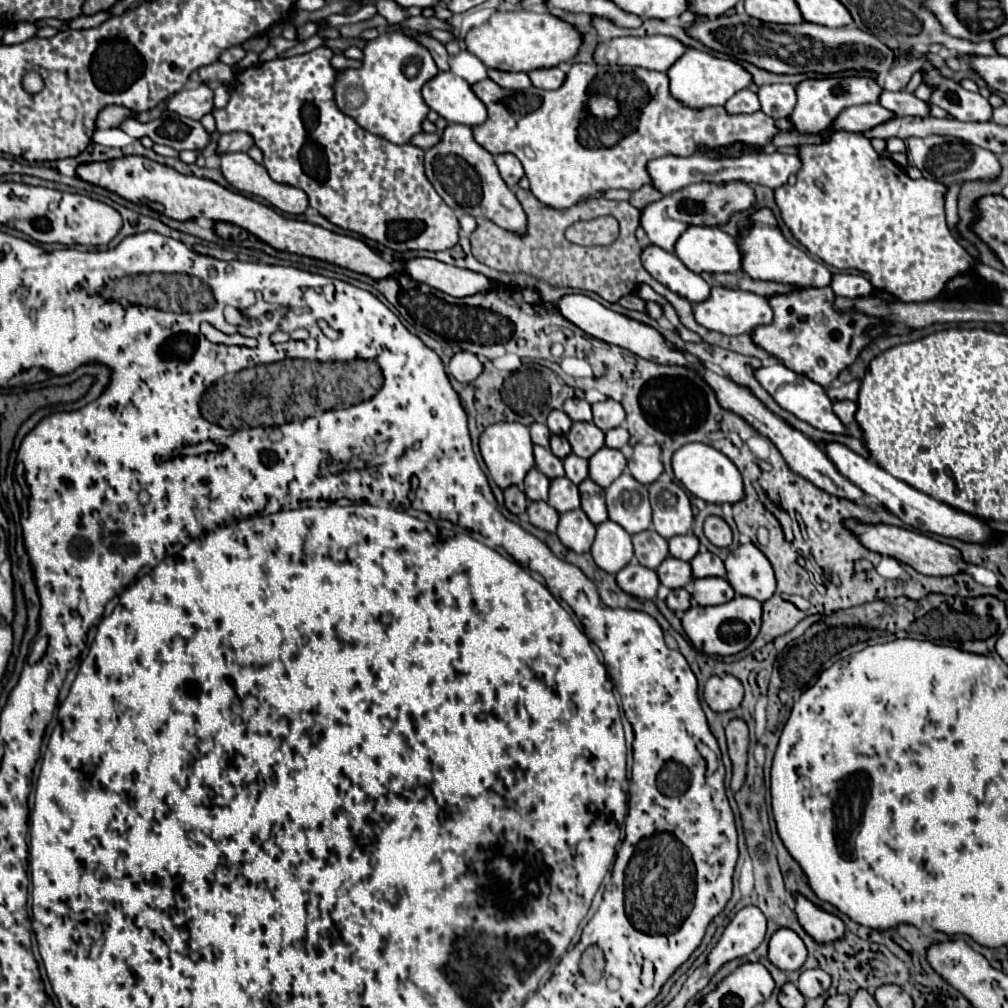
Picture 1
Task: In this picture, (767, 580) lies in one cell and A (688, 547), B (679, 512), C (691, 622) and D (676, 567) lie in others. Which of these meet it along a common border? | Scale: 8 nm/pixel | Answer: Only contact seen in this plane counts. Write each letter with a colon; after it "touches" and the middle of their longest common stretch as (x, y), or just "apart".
A: apart
B: apart
C: touches (749, 596)
D: apart

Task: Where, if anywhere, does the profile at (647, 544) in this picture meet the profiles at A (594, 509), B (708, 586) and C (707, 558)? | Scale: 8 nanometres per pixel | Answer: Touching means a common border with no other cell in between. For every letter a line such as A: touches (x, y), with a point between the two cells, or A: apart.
A: apart
B: apart
C: apart

